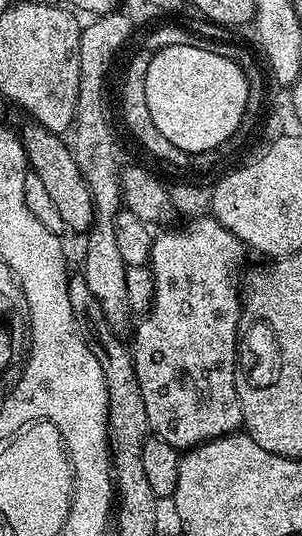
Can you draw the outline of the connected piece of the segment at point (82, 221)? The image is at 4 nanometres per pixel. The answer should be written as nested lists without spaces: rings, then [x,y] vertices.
[[[27,122],[21,131],[23,149],[27,152],[27,162],[30,171],[35,172],[45,185],[45,190],[56,204],[61,214],[64,229],[72,228],[80,234],[86,233],[95,219],[95,198],[85,182],[84,169],[79,169],[80,161],[70,156],[64,144],[64,137],[58,132],[42,128],[40,124]]]

